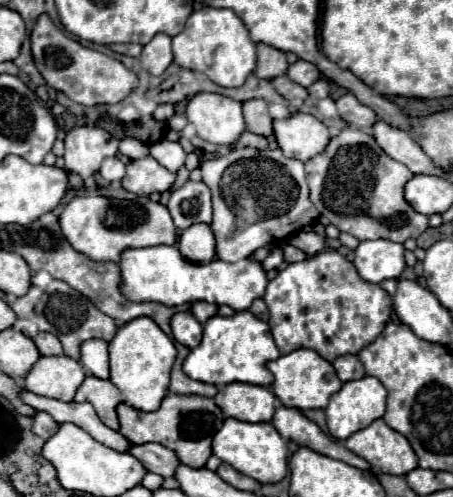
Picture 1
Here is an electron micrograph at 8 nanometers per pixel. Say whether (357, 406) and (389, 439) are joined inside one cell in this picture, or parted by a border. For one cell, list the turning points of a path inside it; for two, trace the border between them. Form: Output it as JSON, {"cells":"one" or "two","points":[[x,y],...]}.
{"cells":"two","points":[[342,443],[349,436],[355,434],[355,432],[367,428],[375,420],[382,418]]}

